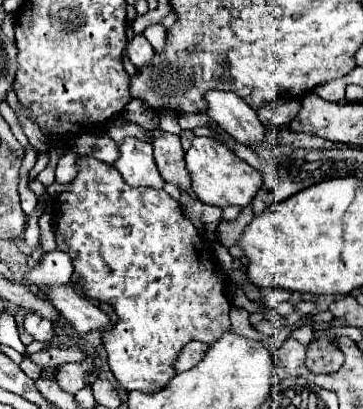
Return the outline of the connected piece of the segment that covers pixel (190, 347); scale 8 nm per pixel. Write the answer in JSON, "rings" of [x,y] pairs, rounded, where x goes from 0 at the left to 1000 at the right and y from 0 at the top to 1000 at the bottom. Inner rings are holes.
{"rings":[[[523,834],[523,839],[501,853],[496,873],[485,878],[485,907],[496,912],[496,907],[518,907],[518,902],[540,897],[540,892],[562,878],[562,868],[567,868],[567,858],[573,858],[573,853],[579,853],[579,844],[573,844],[573,839]]]}

